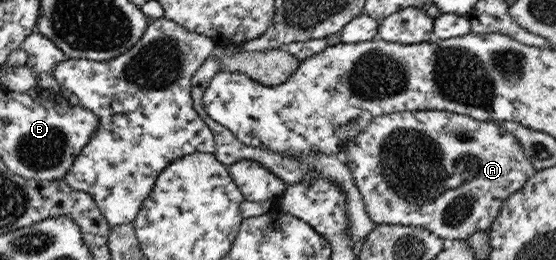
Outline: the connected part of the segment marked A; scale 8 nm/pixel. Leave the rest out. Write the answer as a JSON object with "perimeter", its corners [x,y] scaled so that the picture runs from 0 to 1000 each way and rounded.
{"perimeter":[[[793,423],[727,427],[710,431],[700,442],[673,450],[653,508],[640,527],[629,527],[615,565],[612,565],[613,604],[629,646],[637,700],[653,762],[656,815],[669,854],[680,862],[705,862],[739,873],[763,877],[784,908],[802,923],[840,919],[856,892],[878,888],[881,865],[905,800],[906,773],[923,738],[942,715],[942,704],[962,665],[962,646],[953,631],[950,608],[942,600],[939,562],[932,554],[928,523],[917,515],[901,473],[892,465],[853,462],[845,446],[820,438],[820,431],[802,431]]]}

